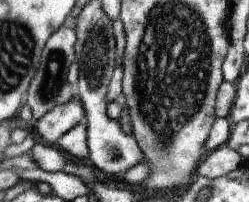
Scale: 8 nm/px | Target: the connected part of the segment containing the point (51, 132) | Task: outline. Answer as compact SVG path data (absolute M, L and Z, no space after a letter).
M75 96L71 102L63 106L55 106L51 112L43 114L41 120L37 120L33 134L39 142L47 146L57 146L61 136L67 134L67 130L71 130L73 126L77 126L83 118L85 118L83 106Z

